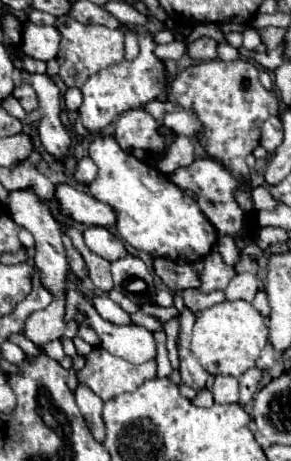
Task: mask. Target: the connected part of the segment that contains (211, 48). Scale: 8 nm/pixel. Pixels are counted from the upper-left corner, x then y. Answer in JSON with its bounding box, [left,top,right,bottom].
[188,37,216,61]

